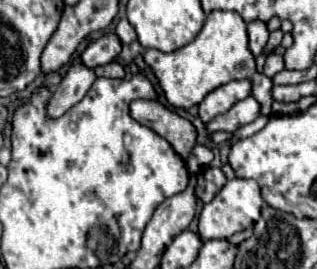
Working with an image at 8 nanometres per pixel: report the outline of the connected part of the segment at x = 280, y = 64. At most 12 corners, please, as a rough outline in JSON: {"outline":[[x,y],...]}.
{"outline":[[268,55],[264,75],[274,77],[284,71],[282,55]]}

